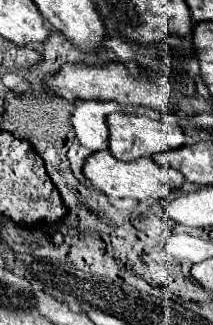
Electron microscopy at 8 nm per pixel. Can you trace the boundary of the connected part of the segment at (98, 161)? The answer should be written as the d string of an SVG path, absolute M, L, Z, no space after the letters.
M108 149L92 153L88 157L88 161L84 165L84 175L94 187L98 187L108 197L132 197L138 201L144 201L144 199L162 201L172 191L182 189L182 183L184 183L184 177L176 169L160 167L150 157L140 157L140 159L124 163L124 161L116 161Z

